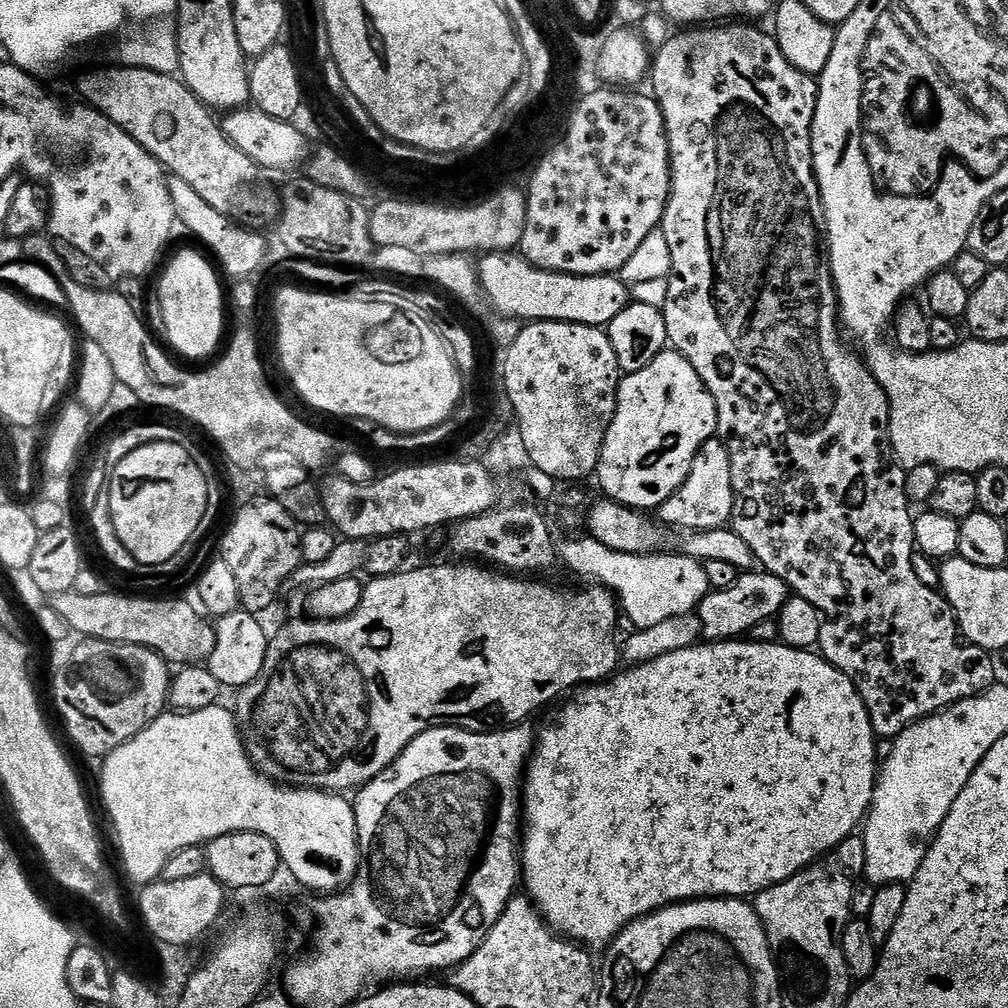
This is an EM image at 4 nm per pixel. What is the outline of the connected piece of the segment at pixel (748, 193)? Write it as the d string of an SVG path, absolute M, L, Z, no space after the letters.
M747 23L700 26L695 30L680 30L677 36L669 35L659 45L660 54L657 58L655 55L650 72L651 91L664 114L672 155L672 195L668 198L662 225L666 242L670 242L674 273L669 282L669 298L662 309L668 327L668 343L679 355L688 359L694 370L698 370L700 380L708 387L708 393L716 403L718 432L731 455L736 495L736 511L730 521L732 531L746 542L746 546L750 546L763 571L782 578L795 595L806 598L806 602L820 611L824 625L818 645L819 655L854 682L862 702L866 702L877 737L895 738L911 724L993 687L998 680L996 664L992 661L995 659L993 653L985 648L978 648L962 639L955 610L935 587L932 589L916 573L916 564L912 561L912 552L917 551L914 512L908 509L908 474L892 450L892 439L888 433L892 413L888 395L876 381L871 367L865 362L863 364L844 345L836 283L832 280L832 262L828 258L824 203L812 165L812 123L816 113L817 81L789 62L771 31L747 28L744 24Z

